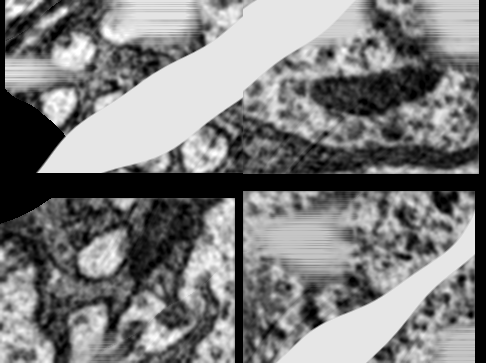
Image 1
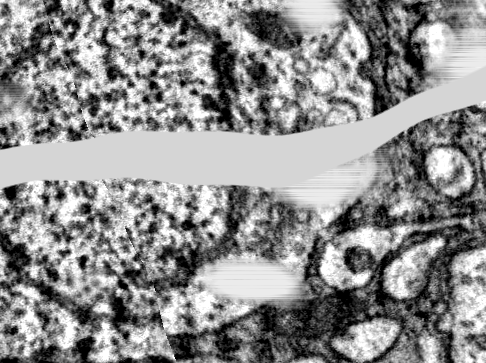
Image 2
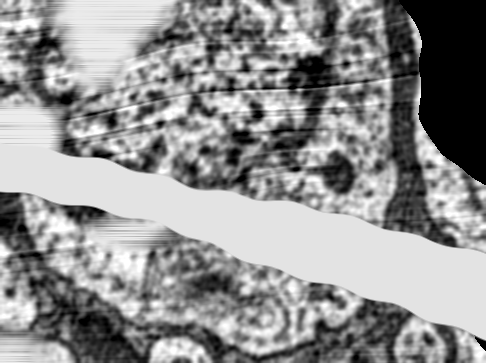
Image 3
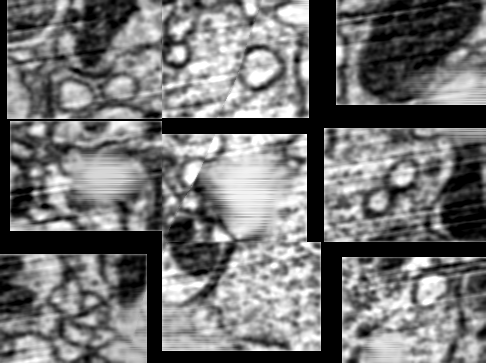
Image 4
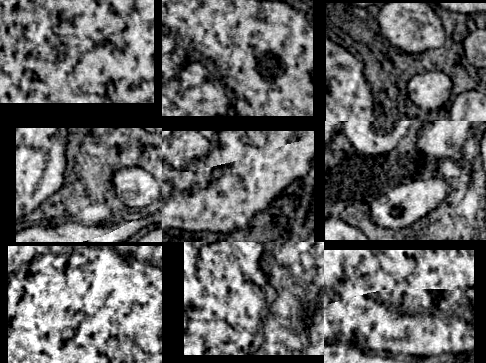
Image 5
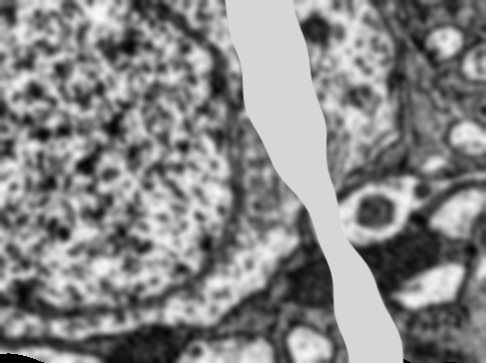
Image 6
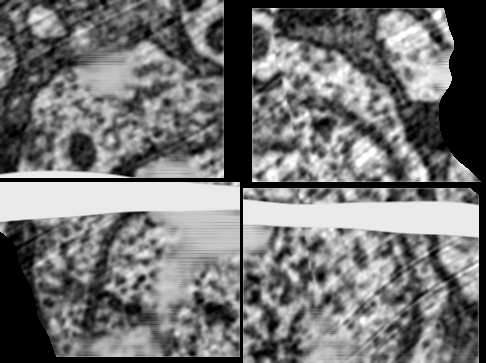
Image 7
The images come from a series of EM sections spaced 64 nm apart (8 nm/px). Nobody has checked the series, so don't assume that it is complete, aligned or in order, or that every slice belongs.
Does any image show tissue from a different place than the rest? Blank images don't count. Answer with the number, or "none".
4

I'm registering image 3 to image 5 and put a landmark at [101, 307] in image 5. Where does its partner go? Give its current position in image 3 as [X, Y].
[276, 9]

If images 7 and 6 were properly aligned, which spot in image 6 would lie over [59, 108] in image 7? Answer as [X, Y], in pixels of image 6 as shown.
[359, 22]

